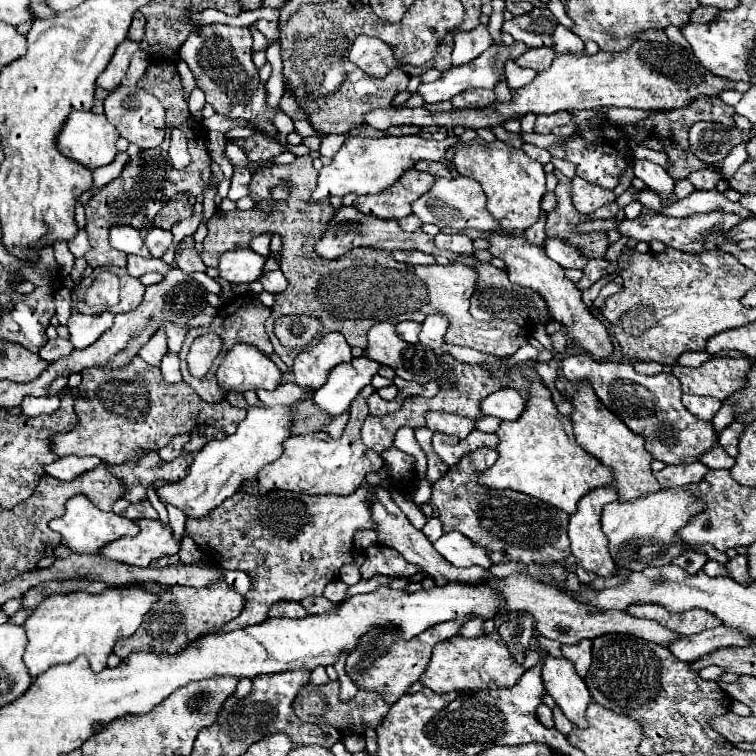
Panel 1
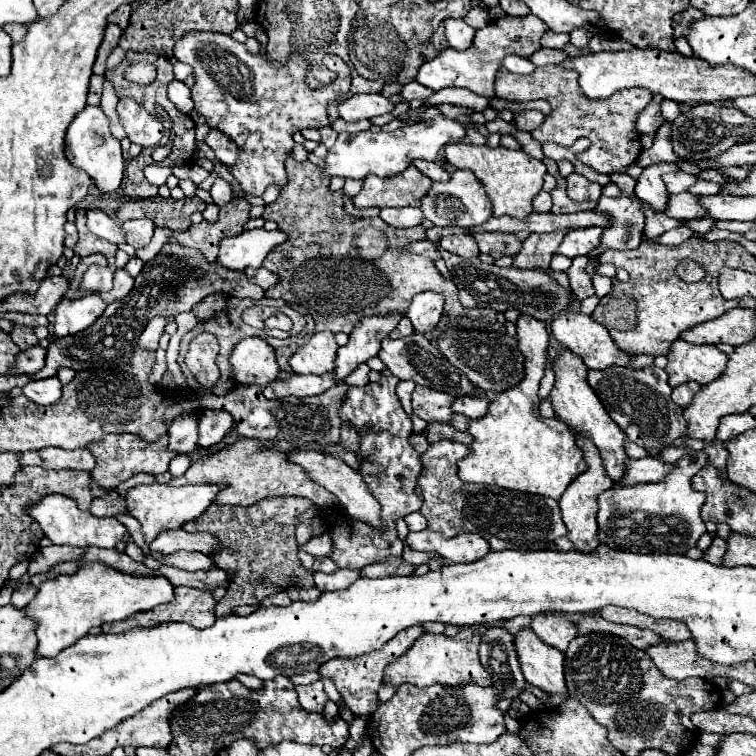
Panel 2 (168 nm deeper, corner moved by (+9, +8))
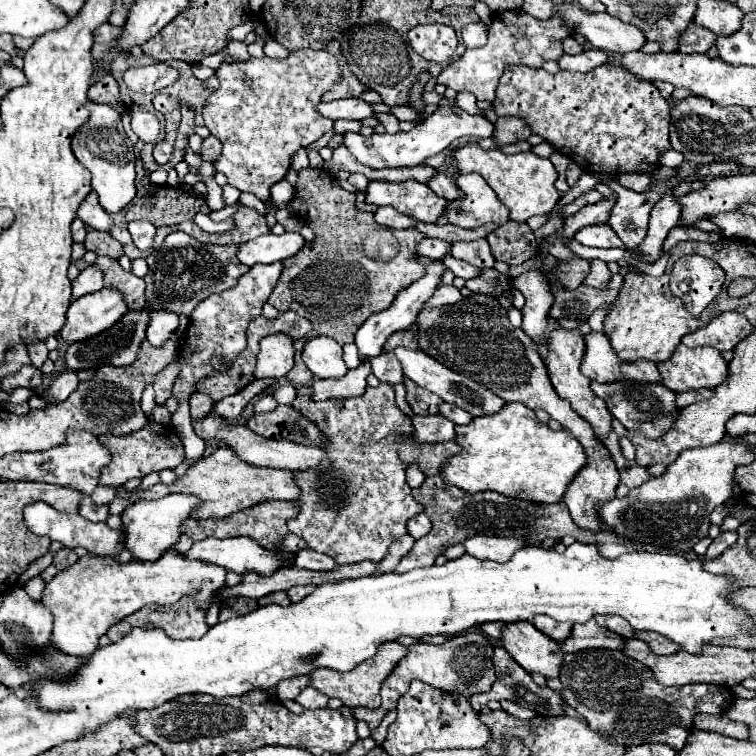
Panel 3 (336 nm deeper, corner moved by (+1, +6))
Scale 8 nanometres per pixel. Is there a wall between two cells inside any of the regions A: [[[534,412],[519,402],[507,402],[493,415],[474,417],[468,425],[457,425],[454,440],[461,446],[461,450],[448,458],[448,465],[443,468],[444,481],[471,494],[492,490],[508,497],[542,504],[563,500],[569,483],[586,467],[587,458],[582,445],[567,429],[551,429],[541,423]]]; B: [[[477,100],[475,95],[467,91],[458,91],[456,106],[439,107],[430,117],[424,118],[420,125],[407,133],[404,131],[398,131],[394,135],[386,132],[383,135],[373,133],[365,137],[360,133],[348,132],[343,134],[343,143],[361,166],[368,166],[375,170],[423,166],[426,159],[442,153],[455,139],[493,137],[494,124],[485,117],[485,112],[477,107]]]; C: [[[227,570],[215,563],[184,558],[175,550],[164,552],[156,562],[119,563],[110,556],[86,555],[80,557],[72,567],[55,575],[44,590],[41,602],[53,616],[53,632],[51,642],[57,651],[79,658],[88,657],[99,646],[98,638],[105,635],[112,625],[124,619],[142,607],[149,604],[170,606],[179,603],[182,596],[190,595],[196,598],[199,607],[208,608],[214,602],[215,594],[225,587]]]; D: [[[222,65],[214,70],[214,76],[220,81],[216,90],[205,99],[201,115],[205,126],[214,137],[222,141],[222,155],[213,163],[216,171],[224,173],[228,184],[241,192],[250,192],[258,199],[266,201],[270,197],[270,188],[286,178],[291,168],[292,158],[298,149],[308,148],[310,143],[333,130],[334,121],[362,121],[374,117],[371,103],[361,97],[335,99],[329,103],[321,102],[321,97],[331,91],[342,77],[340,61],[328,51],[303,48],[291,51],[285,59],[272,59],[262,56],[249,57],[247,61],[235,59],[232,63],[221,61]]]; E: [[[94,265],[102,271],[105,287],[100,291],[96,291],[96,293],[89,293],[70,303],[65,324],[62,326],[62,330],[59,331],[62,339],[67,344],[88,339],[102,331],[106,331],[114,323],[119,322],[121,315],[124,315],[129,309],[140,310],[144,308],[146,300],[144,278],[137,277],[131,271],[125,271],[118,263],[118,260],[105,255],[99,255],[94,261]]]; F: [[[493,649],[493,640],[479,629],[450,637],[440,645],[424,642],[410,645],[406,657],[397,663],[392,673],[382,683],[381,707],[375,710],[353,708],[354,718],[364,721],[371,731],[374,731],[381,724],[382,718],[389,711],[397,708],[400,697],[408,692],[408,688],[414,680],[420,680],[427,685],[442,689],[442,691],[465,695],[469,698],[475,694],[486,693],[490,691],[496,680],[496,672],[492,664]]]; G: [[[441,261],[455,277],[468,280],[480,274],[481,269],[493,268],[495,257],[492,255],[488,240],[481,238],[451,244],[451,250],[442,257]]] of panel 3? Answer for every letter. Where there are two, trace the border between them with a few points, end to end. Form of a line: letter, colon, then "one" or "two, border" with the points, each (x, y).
A: one
B: two, border (456, 106), (472, 114), (477, 113), (484, 116)
C: one
D: two, border (320, 101), (319, 111), (324, 116), (334, 120)
E: two, border (105, 287), (115, 288), (122, 295), (123, 301), (129, 308)
F: one
G: two, border (448, 252), (454, 257), (480, 269)

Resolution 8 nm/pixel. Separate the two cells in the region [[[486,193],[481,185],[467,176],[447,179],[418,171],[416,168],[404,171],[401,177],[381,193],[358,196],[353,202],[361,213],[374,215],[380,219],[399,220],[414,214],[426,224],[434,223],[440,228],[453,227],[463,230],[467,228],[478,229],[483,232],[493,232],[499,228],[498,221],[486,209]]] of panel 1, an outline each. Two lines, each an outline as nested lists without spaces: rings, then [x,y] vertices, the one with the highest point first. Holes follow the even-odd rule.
[[[416,168],[404,171],[401,177],[381,193],[358,196],[353,202],[361,213],[380,219],[399,220],[412,214],[412,204],[429,192],[435,181],[434,175]]]
[[[459,176],[455,179],[437,177],[429,192],[413,201],[412,214],[417,215],[423,224],[434,223],[440,228],[453,227],[458,230],[472,228],[493,232],[494,229],[499,228],[499,223],[487,211],[486,201],[486,193],[483,192],[481,185],[470,177]]]

